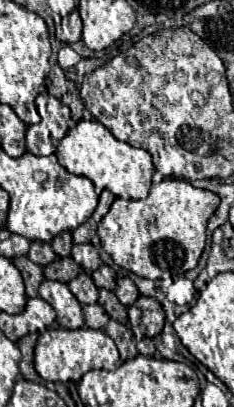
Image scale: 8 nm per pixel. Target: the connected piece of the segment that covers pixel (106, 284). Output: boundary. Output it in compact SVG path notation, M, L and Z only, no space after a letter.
M101 265L93 275L93 281L95 281L95 285L99 287L99 289L115 289L115 279L117 279L117 275L115 275L115 271L109 267L109 265Z

